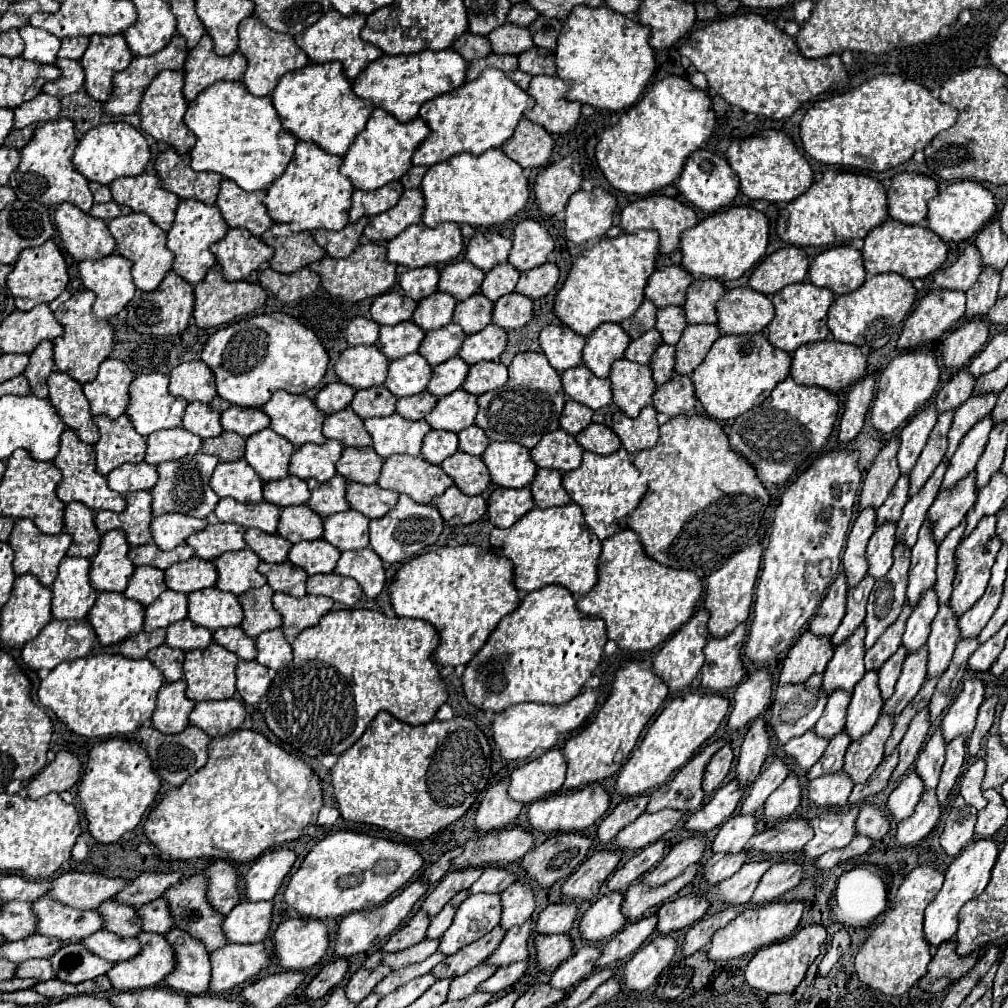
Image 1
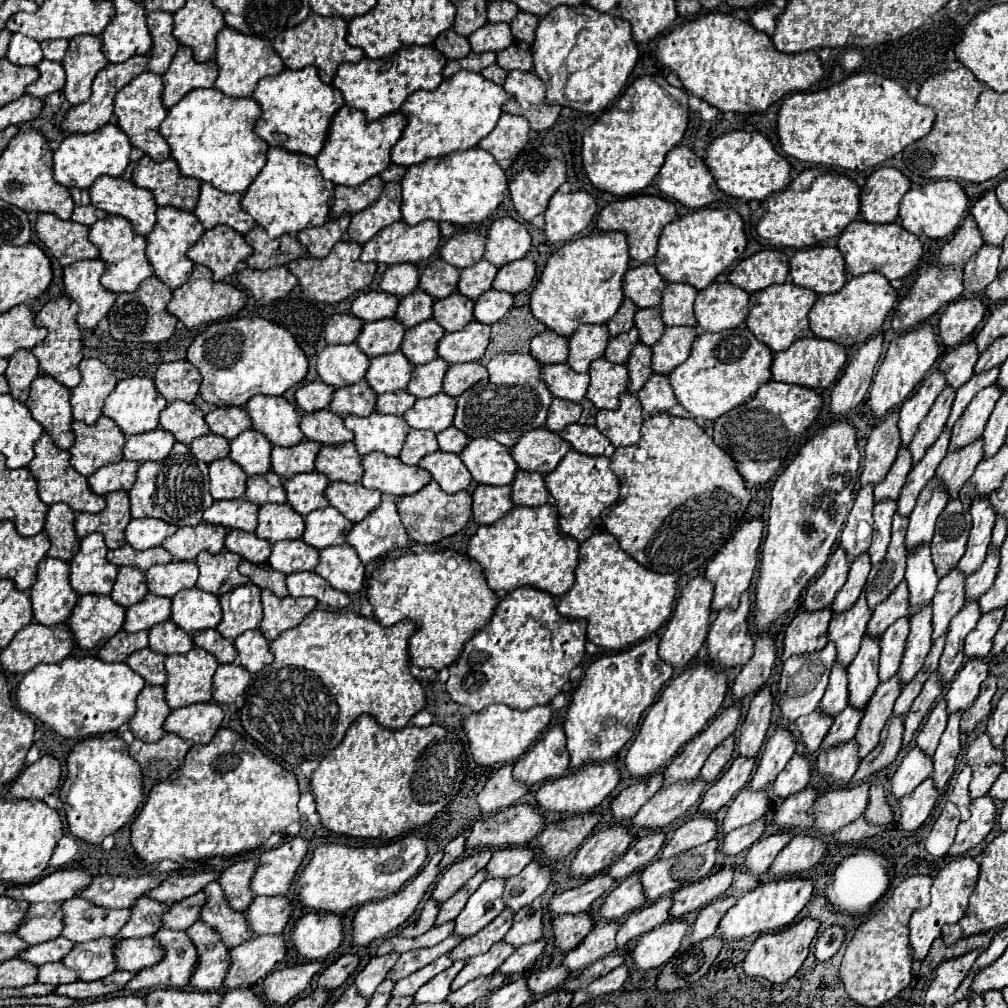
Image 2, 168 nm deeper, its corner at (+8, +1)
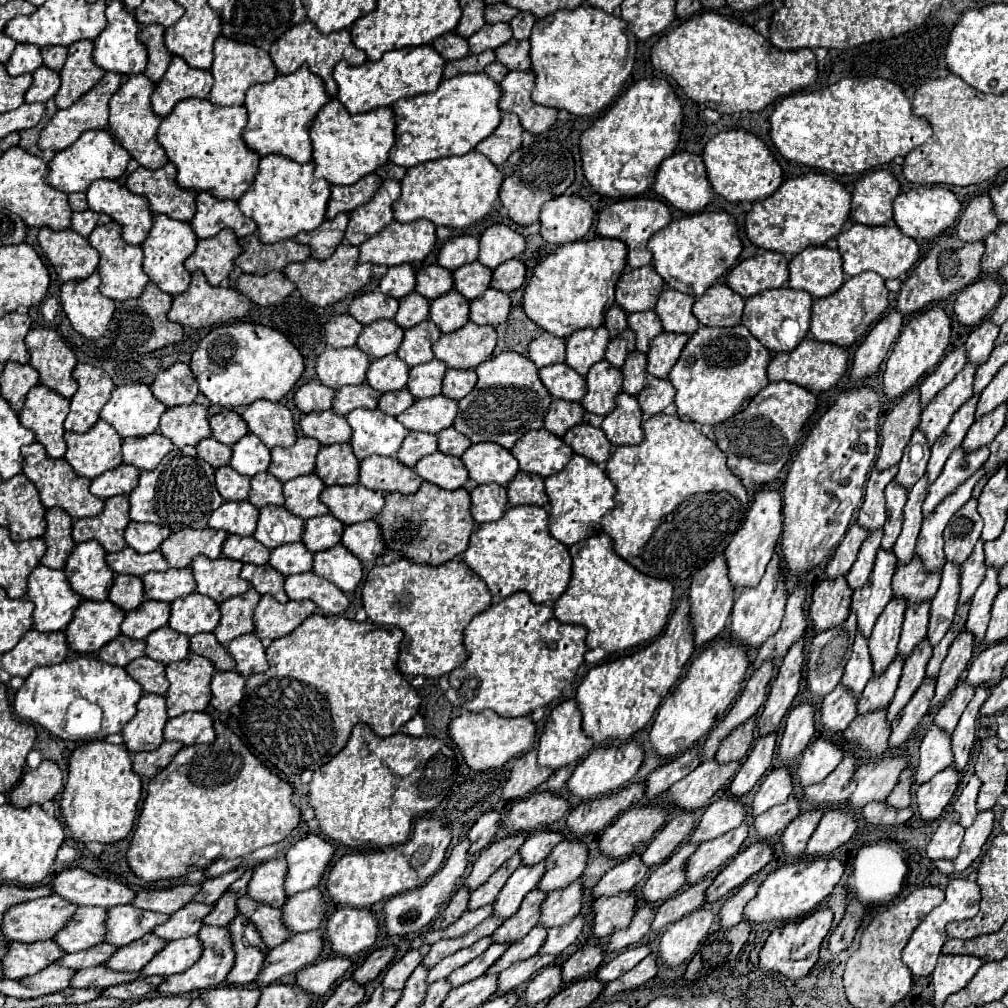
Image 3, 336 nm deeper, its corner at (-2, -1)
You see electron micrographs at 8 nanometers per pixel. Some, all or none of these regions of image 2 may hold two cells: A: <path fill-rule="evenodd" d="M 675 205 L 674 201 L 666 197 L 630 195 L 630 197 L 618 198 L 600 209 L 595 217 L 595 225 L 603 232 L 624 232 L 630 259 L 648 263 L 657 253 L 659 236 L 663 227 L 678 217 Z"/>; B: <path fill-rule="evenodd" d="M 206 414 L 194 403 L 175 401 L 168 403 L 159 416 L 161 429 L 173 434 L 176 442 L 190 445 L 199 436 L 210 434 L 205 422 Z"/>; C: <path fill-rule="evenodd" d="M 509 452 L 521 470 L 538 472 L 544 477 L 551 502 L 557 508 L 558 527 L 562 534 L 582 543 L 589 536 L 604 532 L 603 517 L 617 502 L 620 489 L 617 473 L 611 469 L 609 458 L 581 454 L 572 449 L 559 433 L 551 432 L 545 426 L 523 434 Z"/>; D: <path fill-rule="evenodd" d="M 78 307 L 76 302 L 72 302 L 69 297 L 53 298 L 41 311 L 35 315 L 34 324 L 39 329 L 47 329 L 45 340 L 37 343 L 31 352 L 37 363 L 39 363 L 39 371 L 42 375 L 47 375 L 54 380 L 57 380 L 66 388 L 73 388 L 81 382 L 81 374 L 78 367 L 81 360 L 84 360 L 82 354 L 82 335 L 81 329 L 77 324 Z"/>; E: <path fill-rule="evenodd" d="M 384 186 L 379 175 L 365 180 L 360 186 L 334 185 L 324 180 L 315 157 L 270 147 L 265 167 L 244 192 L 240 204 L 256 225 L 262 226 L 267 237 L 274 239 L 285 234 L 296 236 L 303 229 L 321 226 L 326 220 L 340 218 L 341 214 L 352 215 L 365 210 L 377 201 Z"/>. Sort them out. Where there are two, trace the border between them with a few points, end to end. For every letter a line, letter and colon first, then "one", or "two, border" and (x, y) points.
A: one
B: one
C: two, border (572, 449), (553, 469), (543, 476)
D: one
E: two, border (334, 185), (332, 202), (328, 209), (329, 219)

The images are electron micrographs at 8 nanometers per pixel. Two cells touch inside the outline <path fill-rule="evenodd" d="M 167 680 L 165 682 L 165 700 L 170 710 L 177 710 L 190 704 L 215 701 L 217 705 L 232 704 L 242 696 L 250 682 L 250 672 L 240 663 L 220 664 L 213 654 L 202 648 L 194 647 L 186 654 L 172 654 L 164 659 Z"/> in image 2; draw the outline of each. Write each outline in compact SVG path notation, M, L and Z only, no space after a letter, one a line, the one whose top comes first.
M194 647L186 654L172 654L164 659L167 680L165 682L165 700L170 710L177 710L190 704L212 701L213 676L219 666L217 658L202 648Z
M238 662L220 664L213 676L212 701L217 705L232 704L244 694L250 682L250 675Z

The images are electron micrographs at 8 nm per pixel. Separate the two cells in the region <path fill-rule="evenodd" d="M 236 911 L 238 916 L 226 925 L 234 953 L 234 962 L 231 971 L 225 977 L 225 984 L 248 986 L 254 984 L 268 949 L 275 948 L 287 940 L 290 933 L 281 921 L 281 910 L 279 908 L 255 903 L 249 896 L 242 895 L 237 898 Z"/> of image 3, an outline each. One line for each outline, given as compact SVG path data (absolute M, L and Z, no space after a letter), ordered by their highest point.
M242 895L237 898L236 911L238 915L247 918L247 921L255 926L256 931L260 934L260 939L263 939L264 947L267 949L275 948L290 936L281 921L279 908L255 903L249 896Z
M236 916L226 925L234 953L231 971L225 977L226 985L254 984L264 955L268 951L255 926L243 916Z

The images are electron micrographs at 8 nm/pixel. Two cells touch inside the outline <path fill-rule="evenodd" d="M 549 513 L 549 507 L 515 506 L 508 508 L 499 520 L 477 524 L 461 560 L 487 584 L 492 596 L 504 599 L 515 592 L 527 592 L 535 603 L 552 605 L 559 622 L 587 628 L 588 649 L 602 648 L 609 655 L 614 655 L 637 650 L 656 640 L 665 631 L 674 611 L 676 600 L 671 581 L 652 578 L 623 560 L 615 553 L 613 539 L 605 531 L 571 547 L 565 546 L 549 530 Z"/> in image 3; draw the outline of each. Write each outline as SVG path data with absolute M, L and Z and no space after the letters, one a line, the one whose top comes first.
M523 505L508 508L508 512L501 519L477 524L471 533L469 546L461 555L461 560L480 576L487 584L492 596L504 599L515 592L524 591L535 603L554 605L555 601L569 587L571 583L572 557L569 547L554 538L549 530L549 507Z
M601 532L569 547L572 557L571 583L567 591L555 601L553 613L559 622L581 625L587 628L586 643L588 649L602 648L609 655L622 651L637 650L650 641L656 640L665 631L670 615L674 611L675 598L671 581L652 578L639 572L629 562L615 553L613 539Z

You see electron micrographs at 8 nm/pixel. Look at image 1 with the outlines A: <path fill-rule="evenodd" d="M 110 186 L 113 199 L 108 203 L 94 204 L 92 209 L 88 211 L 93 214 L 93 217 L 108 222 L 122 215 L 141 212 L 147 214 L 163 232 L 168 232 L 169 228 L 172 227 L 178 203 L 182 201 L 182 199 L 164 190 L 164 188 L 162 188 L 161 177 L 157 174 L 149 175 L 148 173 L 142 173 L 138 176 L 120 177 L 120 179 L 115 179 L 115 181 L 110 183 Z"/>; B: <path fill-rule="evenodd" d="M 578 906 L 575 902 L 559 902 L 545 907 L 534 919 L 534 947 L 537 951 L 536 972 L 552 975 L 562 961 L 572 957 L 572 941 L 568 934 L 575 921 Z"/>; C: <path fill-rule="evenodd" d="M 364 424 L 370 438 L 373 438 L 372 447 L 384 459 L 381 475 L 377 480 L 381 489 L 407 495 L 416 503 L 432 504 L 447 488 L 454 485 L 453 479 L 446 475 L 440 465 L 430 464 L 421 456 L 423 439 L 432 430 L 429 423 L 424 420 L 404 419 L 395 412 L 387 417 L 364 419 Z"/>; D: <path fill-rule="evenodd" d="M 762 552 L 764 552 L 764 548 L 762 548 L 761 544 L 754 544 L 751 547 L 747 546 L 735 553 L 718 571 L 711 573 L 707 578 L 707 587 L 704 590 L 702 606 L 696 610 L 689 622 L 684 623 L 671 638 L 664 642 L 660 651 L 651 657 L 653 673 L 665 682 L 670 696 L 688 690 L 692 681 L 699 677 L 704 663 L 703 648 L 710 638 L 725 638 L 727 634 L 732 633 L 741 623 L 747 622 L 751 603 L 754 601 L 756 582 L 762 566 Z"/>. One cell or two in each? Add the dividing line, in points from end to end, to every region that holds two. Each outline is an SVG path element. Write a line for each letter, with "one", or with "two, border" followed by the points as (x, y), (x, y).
A: two, border (111, 200), (127, 205), (133, 212)
B: two, border (537, 934), (552, 934), (567, 934)
C: two, border (420, 456), (398, 453), (391, 454), (384, 459)
D: two, border (701, 606), (708, 614), (707, 629), (710, 637)

